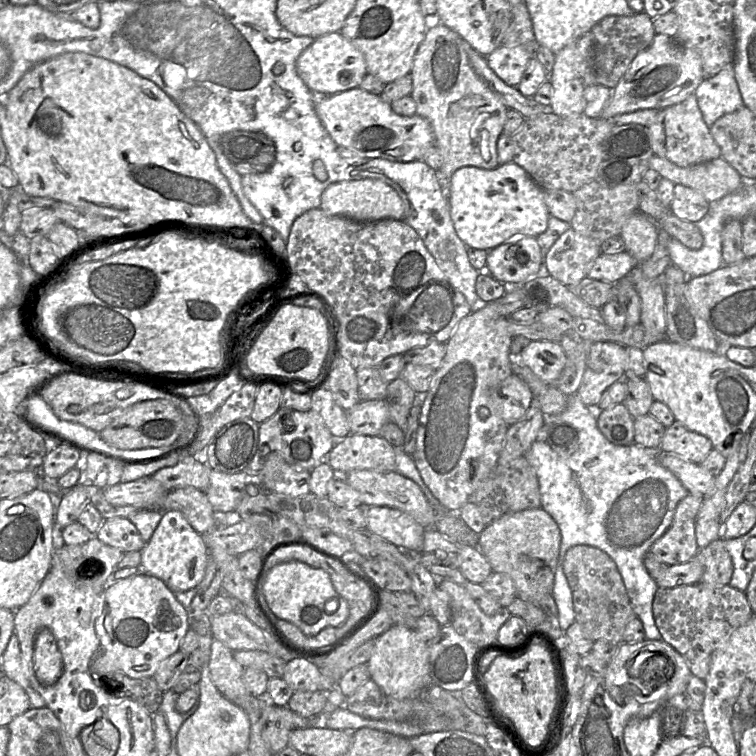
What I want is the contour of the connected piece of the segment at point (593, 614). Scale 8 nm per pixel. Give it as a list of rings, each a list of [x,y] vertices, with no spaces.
[[[574,545],[564,556],[562,568],[572,592],[576,621],[593,641],[604,639],[617,645],[623,642],[626,625],[636,615],[615,562],[601,549]]]

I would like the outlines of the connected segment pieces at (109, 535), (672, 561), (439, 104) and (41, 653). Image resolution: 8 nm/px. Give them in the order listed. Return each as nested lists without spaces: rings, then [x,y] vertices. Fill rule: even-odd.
[[[126,517],[105,519],[94,537],[124,553],[141,551],[145,546],[138,529]]]
[[[689,493],[677,504],[671,525],[652,544],[648,555],[667,565],[683,564],[697,555],[695,524],[704,497]]]
[[[432,22],[424,40],[418,47],[410,71],[413,81],[410,96],[416,103],[416,114],[430,122],[434,132],[435,145],[441,150],[443,156],[443,164],[437,173],[441,187],[447,193],[447,200],[451,177],[459,168],[472,166],[493,170],[499,166],[497,140],[503,133],[508,110],[503,101],[471,67],[467,55],[467,45],[469,44],[456,31],[440,22]]]
[[[48,629],[40,630],[35,638],[33,669],[43,685],[55,684],[63,673],[63,661],[54,636]]]

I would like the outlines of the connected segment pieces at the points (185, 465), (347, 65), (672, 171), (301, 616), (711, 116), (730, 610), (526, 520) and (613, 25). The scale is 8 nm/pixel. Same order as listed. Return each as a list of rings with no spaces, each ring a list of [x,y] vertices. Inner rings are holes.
[[[190,454],[176,465],[158,470],[151,477],[159,481],[167,491],[178,487],[194,487],[205,493],[210,472],[211,468],[206,463]]]
[[[341,32],[316,38],[298,57],[296,71],[308,88],[318,96],[330,96],[360,86],[367,74],[363,54]]]
[[[653,155],[649,168],[673,184],[681,184],[699,191],[708,202],[715,202],[742,188],[745,180],[723,158],[689,167],[680,167],[671,161]]]
[[[298,559],[287,560],[267,572],[263,595],[267,606],[277,618],[286,620],[309,636],[315,636],[328,627],[340,626],[349,616],[348,604],[336,592],[329,574]]]
[[[732,64],[725,66],[715,76],[703,79],[695,89],[694,95],[709,127],[725,114],[745,106]]]
[[[705,583],[659,587],[654,595],[652,612],[661,639],[680,653],[691,673],[702,680],[709,673],[713,653],[754,615],[745,591],[729,584]]]
[[[533,508],[504,514],[486,525],[478,535],[477,547],[490,563],[493,572],[506,574],[513,580],[519,598],[539,604],[543,596],[552,595],[560,544],[561,533],[555,520],[542,508]]]
[[[633,13],[628,16],[607,16],[591,30],[593,48],[591,55],[592,69],[598,84],[615,88],[620,82],[634,58],[647,49],[655,35],[653,19],[646,13]]]

